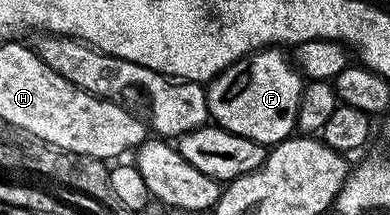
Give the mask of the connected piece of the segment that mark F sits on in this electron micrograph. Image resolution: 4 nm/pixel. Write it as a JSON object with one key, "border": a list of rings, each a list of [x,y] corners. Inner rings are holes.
{"border":[[[263,48],[247,54],[238,62],[234,62],[228,69],[222,71],[217,78],[209,83],[206,91],[210,118],[219,126],[236,136],[244,136],[248,140],[256,140],[263,146],[270,148],[282,142],[295,133],[298,124],[298,109],[304,79],[298,73],[291,55],[285,54],[282,48]]]}

